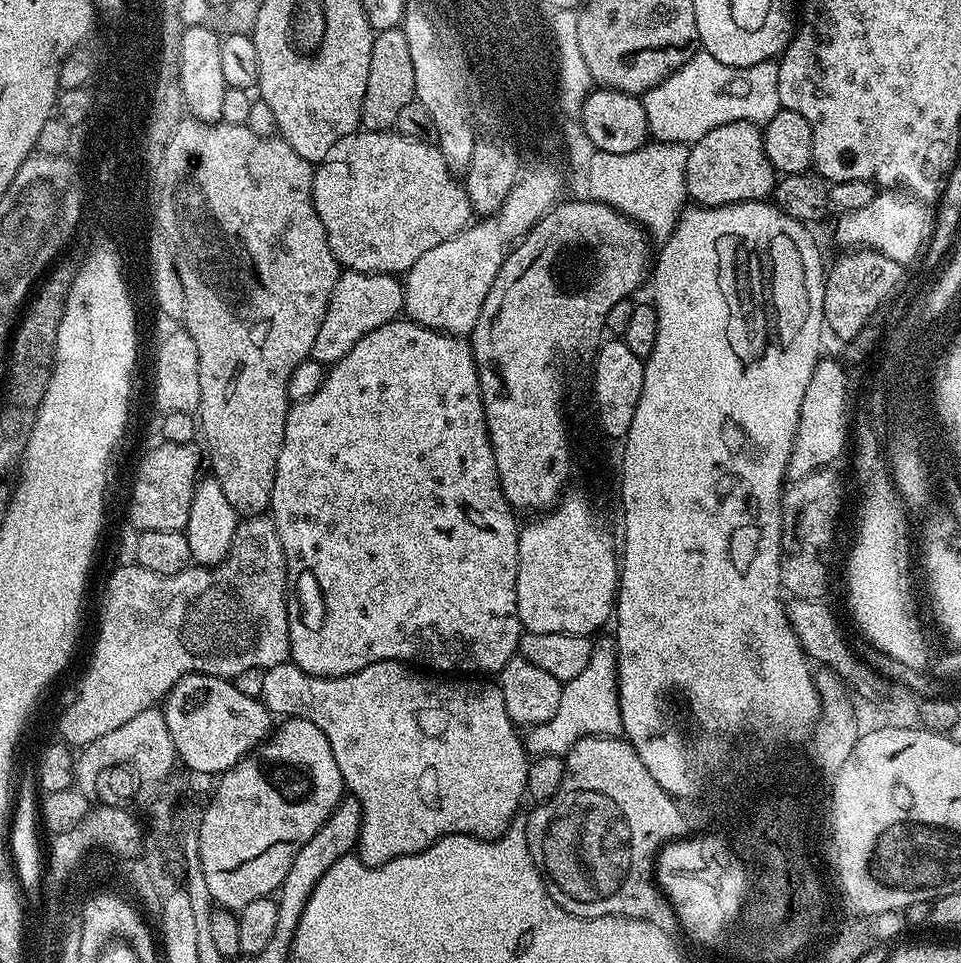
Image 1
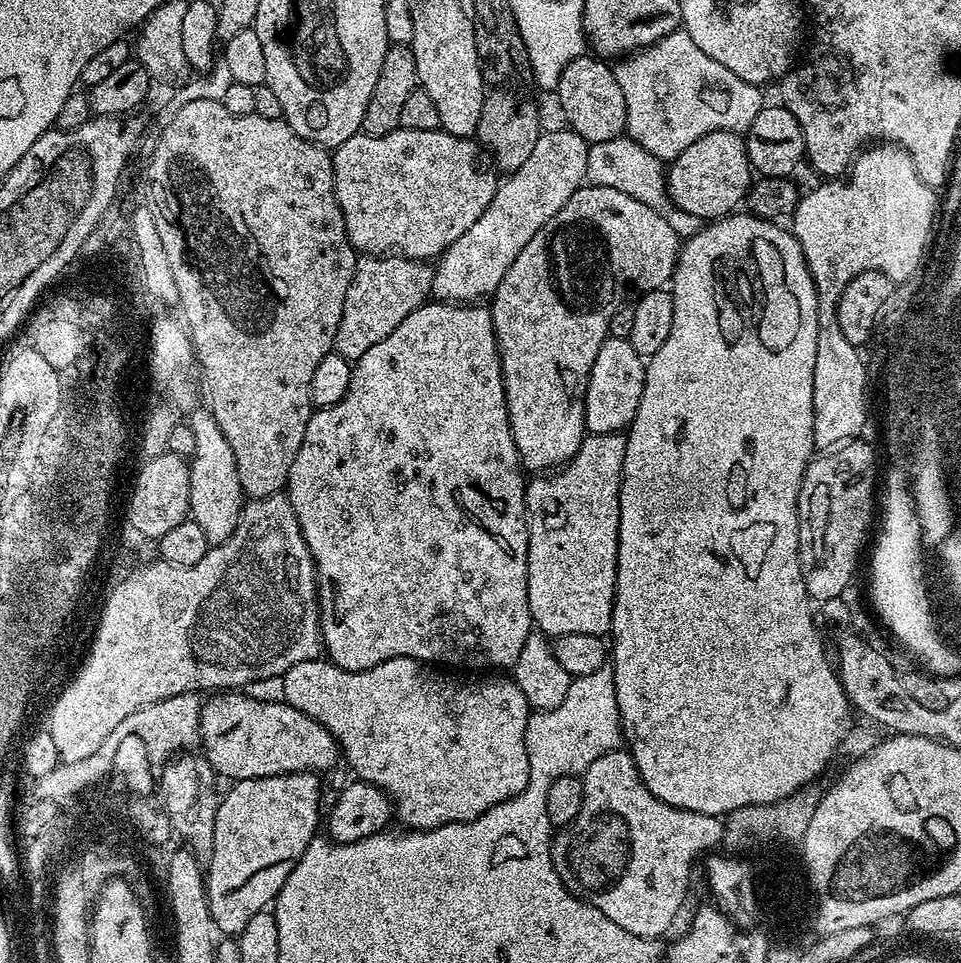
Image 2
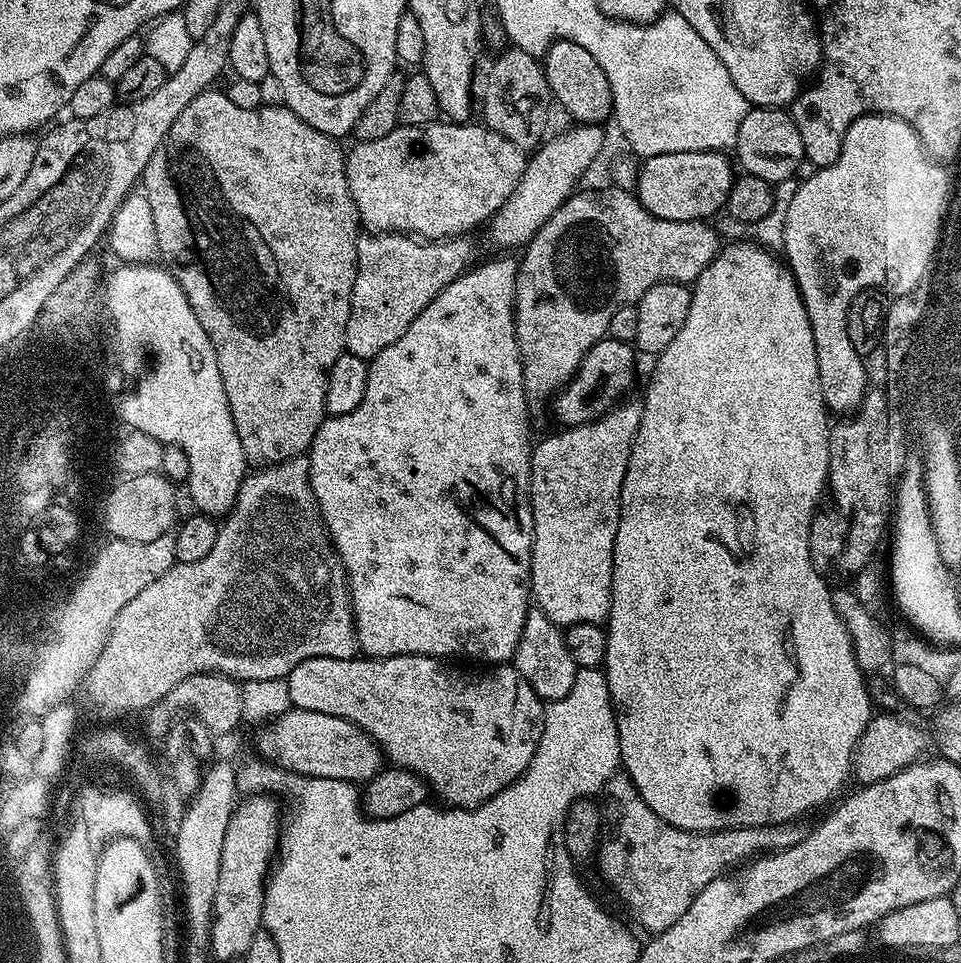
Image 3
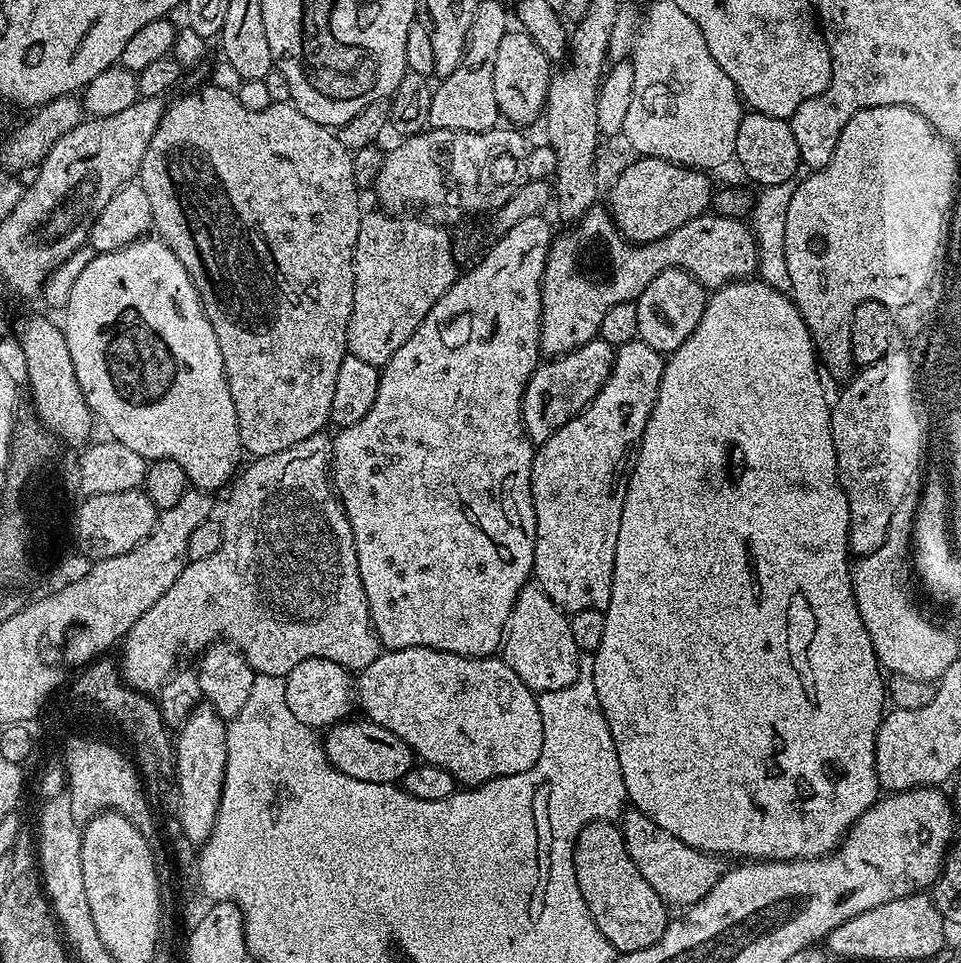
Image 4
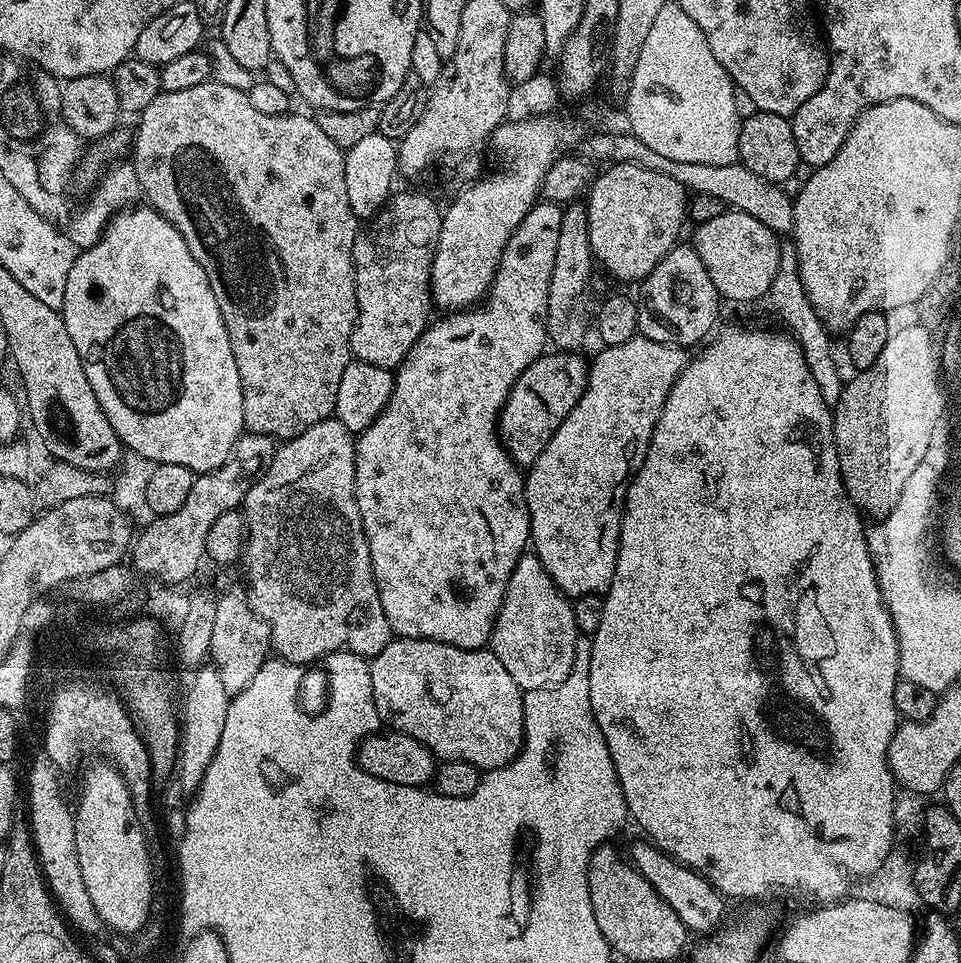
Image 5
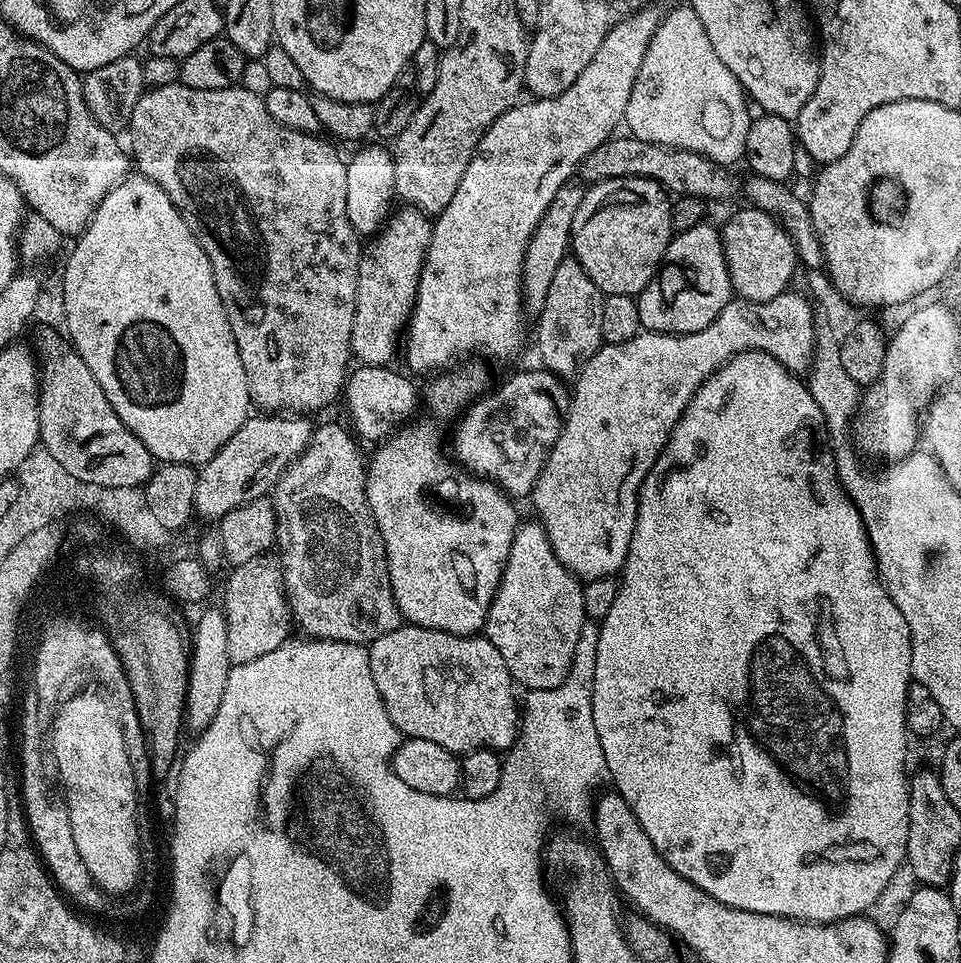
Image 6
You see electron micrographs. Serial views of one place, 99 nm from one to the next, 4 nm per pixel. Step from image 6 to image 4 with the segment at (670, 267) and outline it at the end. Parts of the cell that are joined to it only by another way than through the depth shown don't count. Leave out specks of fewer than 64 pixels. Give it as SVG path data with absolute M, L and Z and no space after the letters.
M667 268L642 290L634 302L638 310L638 338L646 342L655 352L671 354L694 334L698 322L702 322L704 308L708 304L709 293L688 272L680 268Z

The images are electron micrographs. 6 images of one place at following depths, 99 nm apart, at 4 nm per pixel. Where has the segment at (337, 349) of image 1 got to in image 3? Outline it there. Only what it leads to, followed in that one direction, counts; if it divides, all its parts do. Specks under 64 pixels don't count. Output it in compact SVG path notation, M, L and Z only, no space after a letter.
M382 232L379 234L361 234L356 237L356 277L350 302L350 322L346 322L346 338L344 347L347 352L358 358L372 361L386 346L398 342L402 334L446 290L446 286L454 283L464 275L473 263L472 255L476 252L476 244L471 235L453 236L451 240L424 240L421 242L411 234L399 232Z

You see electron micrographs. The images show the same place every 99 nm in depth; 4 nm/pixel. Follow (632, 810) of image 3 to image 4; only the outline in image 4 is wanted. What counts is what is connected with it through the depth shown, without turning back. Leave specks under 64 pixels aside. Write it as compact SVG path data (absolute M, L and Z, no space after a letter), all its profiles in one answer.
M637 815L635 819L636 821L622 832L628 853L638 866L642 878L646 878L650 886L654 886L665 904L694 905L706 894L710 894L710 890L714 890L714 886L724 877L726 864L723 864L725 861L719 855L686 846L686 842L674 838L674 834L662 830L662 826L658 826L650 818Z

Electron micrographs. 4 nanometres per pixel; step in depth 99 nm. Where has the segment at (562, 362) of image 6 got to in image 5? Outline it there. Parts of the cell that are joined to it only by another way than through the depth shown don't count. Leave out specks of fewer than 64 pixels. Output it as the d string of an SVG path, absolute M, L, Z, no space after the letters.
M573 202L564 208L562 230L558 230L558 251L554 253L554 274L550 274L548 291L548 339L553 349L574 352L583 349L584 339L590 336L590 312L588 316L588 287L592 284L594 261L590 250L588 210L583 203Z

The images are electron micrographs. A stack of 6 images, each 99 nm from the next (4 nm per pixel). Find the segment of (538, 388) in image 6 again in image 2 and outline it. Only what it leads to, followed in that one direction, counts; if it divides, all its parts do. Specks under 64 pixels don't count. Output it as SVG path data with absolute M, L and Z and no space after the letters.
M609 336L604 341L602 350L598 350L598 358L594 358L584 391L584 427L591 435L610 436L632 427L642 402L645 367L645 357L640 356L628 340Z

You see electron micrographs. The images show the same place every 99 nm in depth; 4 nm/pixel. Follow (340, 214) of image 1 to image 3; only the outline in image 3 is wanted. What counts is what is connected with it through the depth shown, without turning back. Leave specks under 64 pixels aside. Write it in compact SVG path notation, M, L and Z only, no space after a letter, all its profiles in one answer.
M433 122L431 124L409 124L407 126L397 126L393 132L386 134L386 138L374 138L373 140L362 140L353 143L351 152L347 153L344 165L346 166L346 178L350 186L350 194L356 203L356 209L360 215L360 223L369 233L379 234L382 232L399 232L401 234L411 234L424 240L451 240L453 236L463 236L471 233L471 228L476 228L479 224L487 225L491 221L492 215L503 206L506 198L510 196L518 186L518 182L524 173L526 163L525 149L514 146L510 138L498 134L494 129L477 122Z

